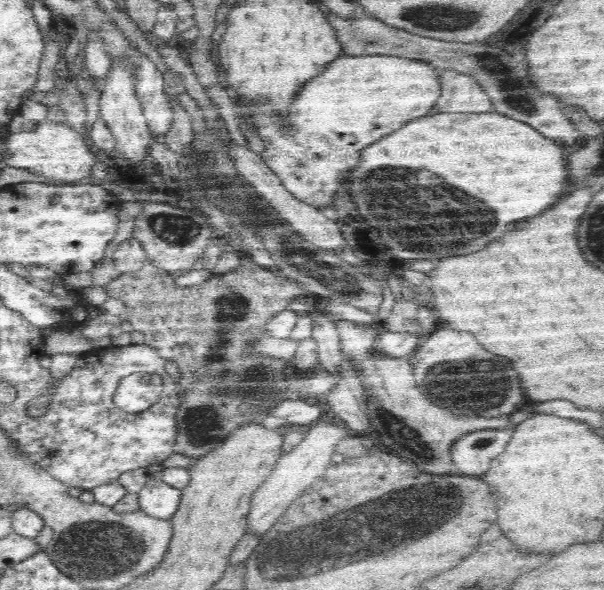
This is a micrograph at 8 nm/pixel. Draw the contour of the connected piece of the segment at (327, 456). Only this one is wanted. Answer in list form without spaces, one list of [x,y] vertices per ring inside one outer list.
[[[336,419],[332,422],[319,421],[315,427],[309,428],[301,445],[297,445],[293,451],[283,455],[277,461],[271,477],[267,477],[267,481],[255,491],[255,497],[251,501],[253,505],[251,505],[251,515],[249,515],[249,527],[246,531],[265,533],[267,529],[275,525],[275,521],[283,515],[289,503],[295,501],[299,493],[305,487],[309,487],[331,465],[331,457],[333,457],[333,451],[337,449],[337,441],[349,436],[346,429],[347,427]]]

